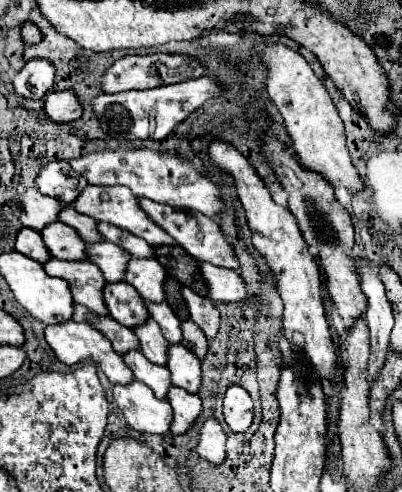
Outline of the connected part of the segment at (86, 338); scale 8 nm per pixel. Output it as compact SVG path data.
M64 322L64 324L52 324L52 326L46 326L46 340L50 344L50 348L54 350L54 354L58 356L60 362L72 366L72 364L78 364L78 362L86 362L90 360L92 364L100 366L102 372L108 376L108 380L112 384L130 384L134 380L134 374L132 370L126 366L124 358L120 354L114 352L110 340L98 332L96 328L92 328L90 324L84 324L84 322Z

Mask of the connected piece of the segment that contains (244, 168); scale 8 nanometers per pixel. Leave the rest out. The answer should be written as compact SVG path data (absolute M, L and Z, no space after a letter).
M224 142L210 144L210 158L216 166L220 166L222 170L232 174L240 202L246 210L248 226L252 230L254 248L266 258L268 266L274 272L278 292L280 292L280 298L284 302L284 316L282 316L284 336L288 340L292 340L292 334L300 332L306 340L304 356L314 366L316 378L320 382L322 380L332 382L334 374L336 374L336 348L332 344L330 326L328 326L324 302L320 296L320 272L318 272L316 260L308 252L308 244L302 238L302 232L296 224L296 218L290 214L290 210L278 206L270 198L270 192L264 186L264 182L260 180L260 176L256 174L256 170L248 164L248 160L234 146L224 144Z

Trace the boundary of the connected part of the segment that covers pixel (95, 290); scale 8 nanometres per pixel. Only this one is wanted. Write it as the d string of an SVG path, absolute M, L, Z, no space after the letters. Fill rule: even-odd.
M52 258L44 264L44 268L46 268L46 274L58 276L58 278L70 282L70 290L72 290L76 304L86 306L88 310L92 310L98 316L108 314L108 308L104 304L104 296L102 296L106 280L104 280L102 270L94 262L90 262L90 260L66 262L66 260Z

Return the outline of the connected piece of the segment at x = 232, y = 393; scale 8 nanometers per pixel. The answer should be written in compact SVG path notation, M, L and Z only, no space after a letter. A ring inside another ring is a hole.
M230 386L224 396L224 416L232 432L246 432L252 424L252 398L240 386Z

